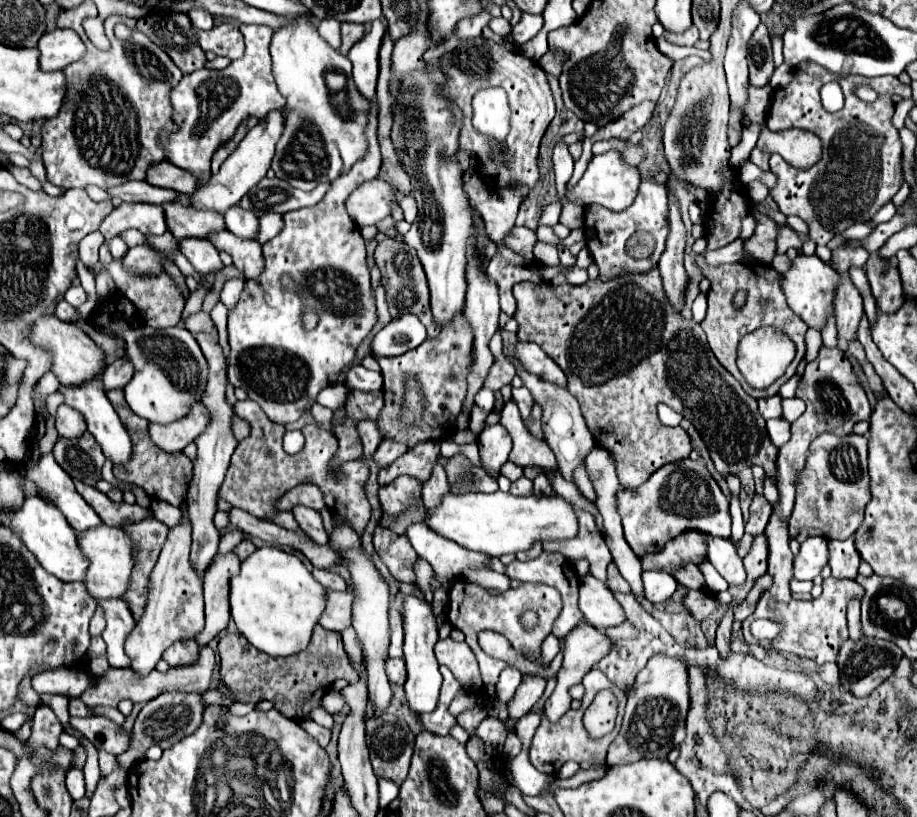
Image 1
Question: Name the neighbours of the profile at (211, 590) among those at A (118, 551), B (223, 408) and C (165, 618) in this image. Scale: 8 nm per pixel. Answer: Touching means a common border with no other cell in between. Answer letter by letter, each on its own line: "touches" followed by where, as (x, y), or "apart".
A: apart
B: touches (209, 565)
C: touches (203, 608)

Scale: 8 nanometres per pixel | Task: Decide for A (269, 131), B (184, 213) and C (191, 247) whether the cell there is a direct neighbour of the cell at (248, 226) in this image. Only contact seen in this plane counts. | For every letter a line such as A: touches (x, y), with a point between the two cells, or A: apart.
A: touches (230, 208)
B: touches (223, 221)
C: apart

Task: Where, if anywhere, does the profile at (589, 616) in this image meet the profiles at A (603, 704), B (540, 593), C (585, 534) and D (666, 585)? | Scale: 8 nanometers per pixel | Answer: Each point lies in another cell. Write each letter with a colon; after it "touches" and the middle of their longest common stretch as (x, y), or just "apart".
A: apart
B: apart
C: touches (597, 578)
D: apart

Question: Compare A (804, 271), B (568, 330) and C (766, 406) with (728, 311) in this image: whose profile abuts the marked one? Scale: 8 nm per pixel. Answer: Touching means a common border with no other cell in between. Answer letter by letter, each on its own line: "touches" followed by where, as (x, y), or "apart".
A: touches (788, 304)
B: touches (723, 365)
C: touches (766, 397)

